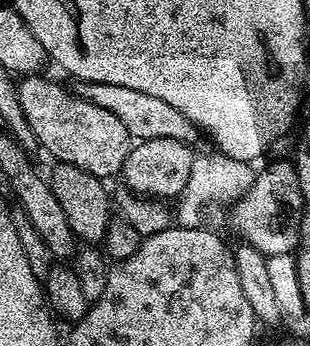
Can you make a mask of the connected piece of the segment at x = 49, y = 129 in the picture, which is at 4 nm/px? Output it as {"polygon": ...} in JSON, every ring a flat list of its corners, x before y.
{"polygon":[[45,74,20,77,17,93,31,134,35,134,42,149,46,148,54,156,54,161,71,163,104,182,109,180,108,176,116,177,120,173,135,141,115,114,95,106,95,102,84,100,76,91,69,89,68,92,63,85,48,80]]}

